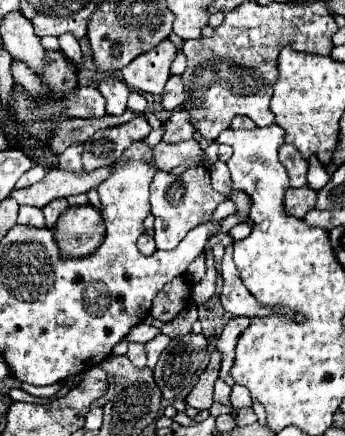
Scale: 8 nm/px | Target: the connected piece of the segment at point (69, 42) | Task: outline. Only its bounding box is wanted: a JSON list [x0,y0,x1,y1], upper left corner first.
[59,34,83,70]

